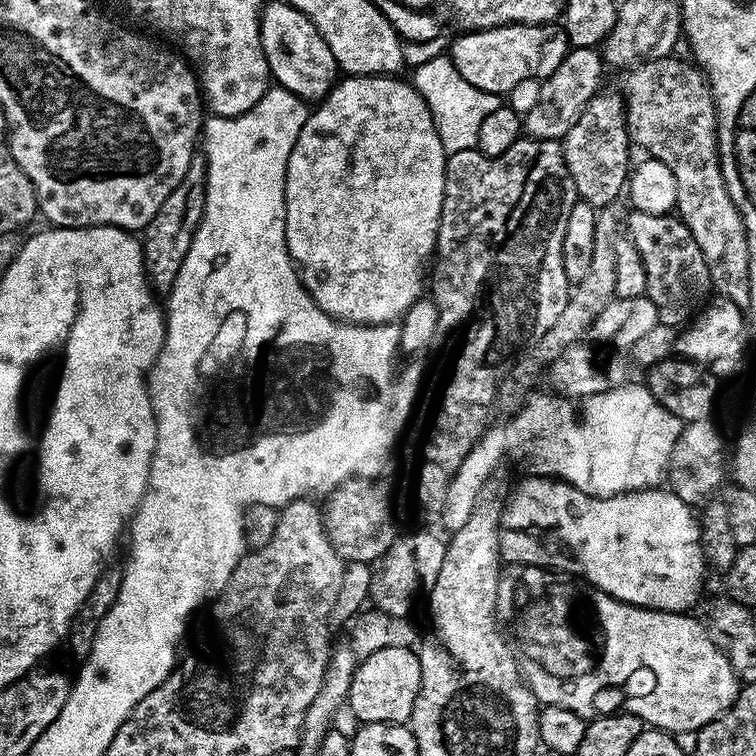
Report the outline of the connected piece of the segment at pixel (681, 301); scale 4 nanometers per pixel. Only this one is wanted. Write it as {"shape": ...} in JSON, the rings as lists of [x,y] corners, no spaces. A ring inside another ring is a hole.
{"shape":[[[632,210],[626,216],[626,236],[634,242],[638,258],[642,258],[642,266],[646,270],[644,295],[660,309],[660,323],[674,329],[687,325],[713,291],[706,258],[702,258],[702,250],[698,250],[698,242],[694,242],[690,230],[679,215],[663,216]]]}

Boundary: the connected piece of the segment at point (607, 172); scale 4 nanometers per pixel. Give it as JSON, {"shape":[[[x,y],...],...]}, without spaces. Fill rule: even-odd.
{"shape":[[[619,91],[616,92],[597,92],[562,141],[566,170],[570,170],[570,178],[574,178],[577,197],[587,207],[597,210],[615,203],[621,197],[630,175],[630,141],[628,123],[624,117],[624,97]]]}

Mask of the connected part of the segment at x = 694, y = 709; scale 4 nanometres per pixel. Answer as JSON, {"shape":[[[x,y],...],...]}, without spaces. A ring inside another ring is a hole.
{"shape":[[[521,567],[520,581],[516,584],[516,593],[512,600],[516,603],[516,617],[512,620],[512,636],[510,632],[510,643],[513,652],[516,653],[516,666],[520,670],[520,679],[526,687],[536,695],[537,701],[541,705],[553,704],[562,706],[566,710],[574,710],[579,716],[585,718],[595,717],[597,714],[611,714],[617,710],[639,716],[645,725],[653,729],[669,734],[676,732],[689,732],[695,734],[701,728],[705,728],[710,721],[718,718],[736,701],[742,684],[736,678],[736,671],[730,666],[730,662],[724,657],[724,652],[710,638],[707,627],[700,624],[694,617],[688,616],[687,611],[663,612],[657,608],[643,608],[637,604],[628,604],[625,600],[611,596],[609,592],[604,592],[601,588],[595,588],[583,578],[577,578],[566,572],[558,572],[546,568]]]}

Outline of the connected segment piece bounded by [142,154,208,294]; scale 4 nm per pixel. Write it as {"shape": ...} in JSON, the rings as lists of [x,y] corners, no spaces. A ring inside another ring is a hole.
{"shape":[[[196,154],[192,157],[182,182],[178,182],[178,186],[170,190],[170,198],[166,198],[162,206],[158,206],[158,214],[154,214],[154,218],[150,218],[148,225],[142,229],[144,273],[148,275],[148,282],[152,286],[153,293],[171,292],[178,278],[178,270],[182,270],[186,250],[190,250],[190,242],[202,220],[207,184],[208,162],[203,155]]]}

